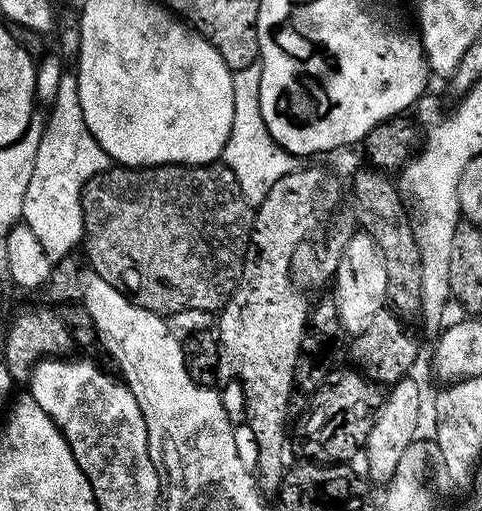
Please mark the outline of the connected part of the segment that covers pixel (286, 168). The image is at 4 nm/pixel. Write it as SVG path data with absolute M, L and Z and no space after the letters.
M260 63L243 66L243 70L233 72L235 114L231 118L231 134L227 138L223 153L223 163L231 170L231 174L235 174L239 190L251 206L261 204L267 190L271 190L271 186L275 186L279 178L291 174L299 164L298 157L280 148L275 138L271 138L271 134L265 129L263 114L259 110L260 81Z

